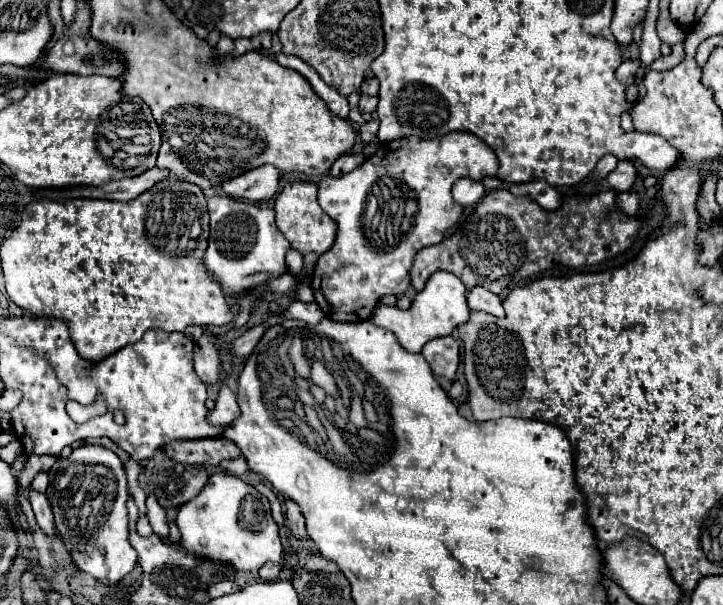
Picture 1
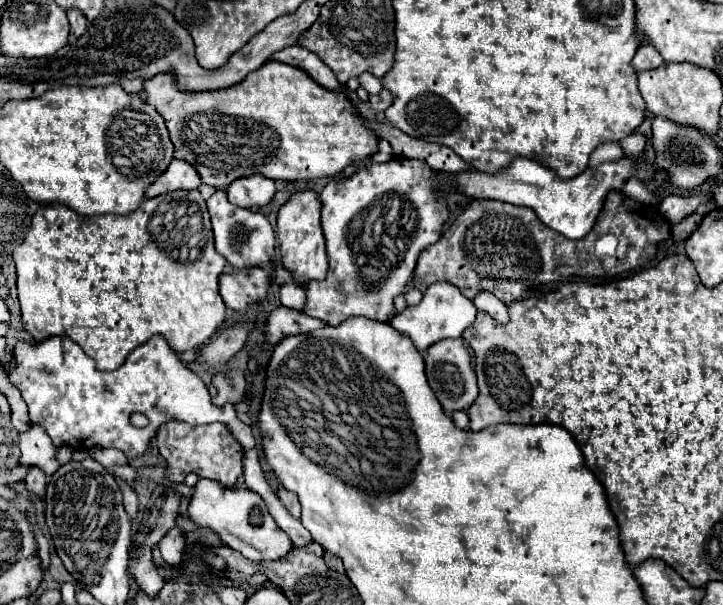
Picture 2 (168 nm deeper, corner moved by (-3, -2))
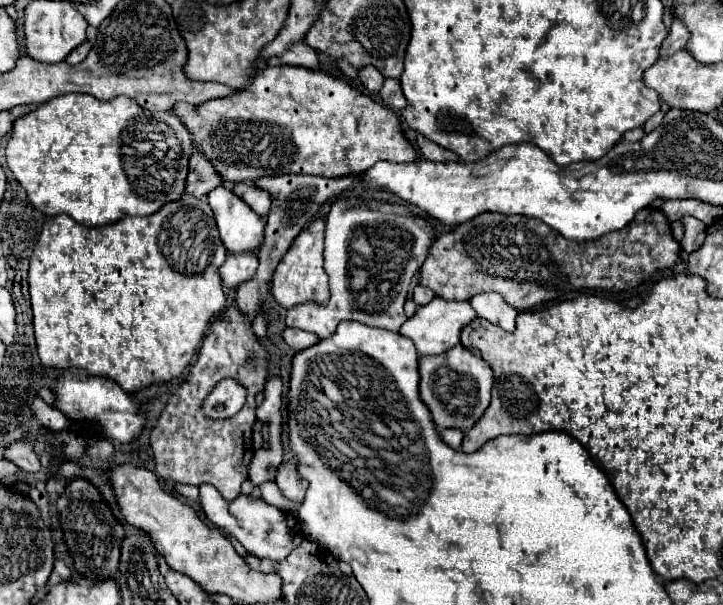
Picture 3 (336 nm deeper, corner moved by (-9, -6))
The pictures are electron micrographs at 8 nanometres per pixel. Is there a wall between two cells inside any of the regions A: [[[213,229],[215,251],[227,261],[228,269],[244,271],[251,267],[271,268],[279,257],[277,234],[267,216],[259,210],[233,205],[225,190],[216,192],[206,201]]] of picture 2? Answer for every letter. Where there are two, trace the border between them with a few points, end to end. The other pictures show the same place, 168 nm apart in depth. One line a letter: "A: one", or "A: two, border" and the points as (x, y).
A: one

